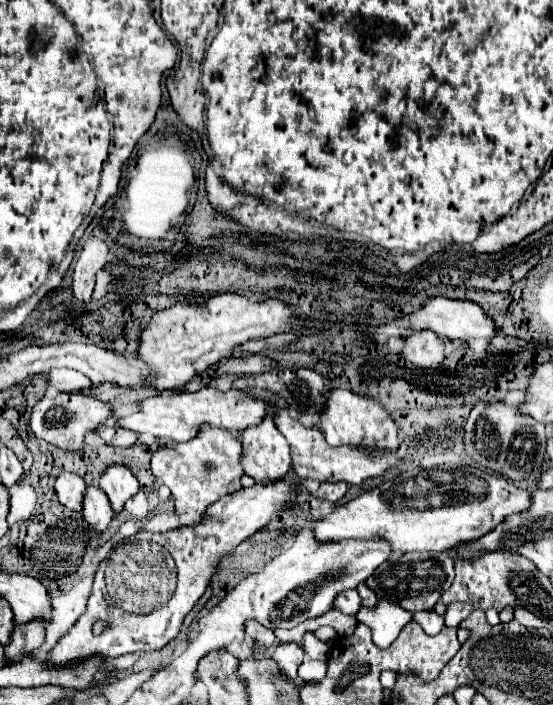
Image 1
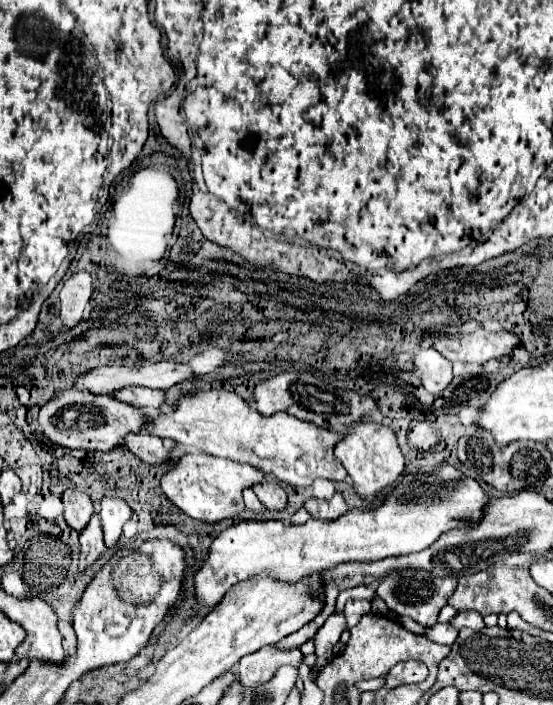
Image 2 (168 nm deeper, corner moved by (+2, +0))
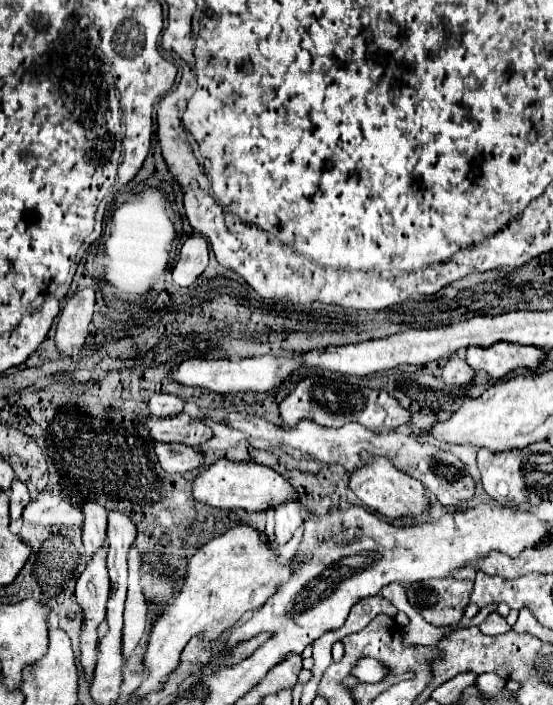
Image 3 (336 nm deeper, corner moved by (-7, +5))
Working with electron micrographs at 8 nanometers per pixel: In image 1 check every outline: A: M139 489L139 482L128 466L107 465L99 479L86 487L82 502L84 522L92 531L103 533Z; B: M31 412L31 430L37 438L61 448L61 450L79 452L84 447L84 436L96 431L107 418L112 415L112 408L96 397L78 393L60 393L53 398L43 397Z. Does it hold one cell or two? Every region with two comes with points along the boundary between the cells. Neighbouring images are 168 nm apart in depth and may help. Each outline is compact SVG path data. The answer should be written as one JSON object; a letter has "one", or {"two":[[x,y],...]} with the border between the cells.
{"A":{"two":[[97,480],[98,486],[108,498],[109,505],[114,514]]},"B":"one"}

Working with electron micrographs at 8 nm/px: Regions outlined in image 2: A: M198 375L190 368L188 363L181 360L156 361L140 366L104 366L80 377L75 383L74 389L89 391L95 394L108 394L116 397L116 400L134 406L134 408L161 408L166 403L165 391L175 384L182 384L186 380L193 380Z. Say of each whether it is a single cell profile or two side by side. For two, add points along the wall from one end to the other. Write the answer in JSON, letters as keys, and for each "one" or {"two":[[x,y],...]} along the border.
{"A":{"two":[[164,391],[141,385],[132,385],[122,387],[114,395]]}}

